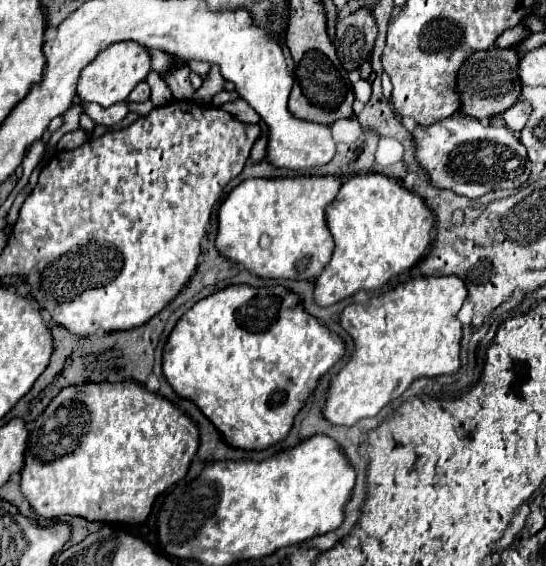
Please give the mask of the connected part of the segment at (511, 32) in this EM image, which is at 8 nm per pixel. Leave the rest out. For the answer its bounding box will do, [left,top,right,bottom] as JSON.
[496,25,530,47]

